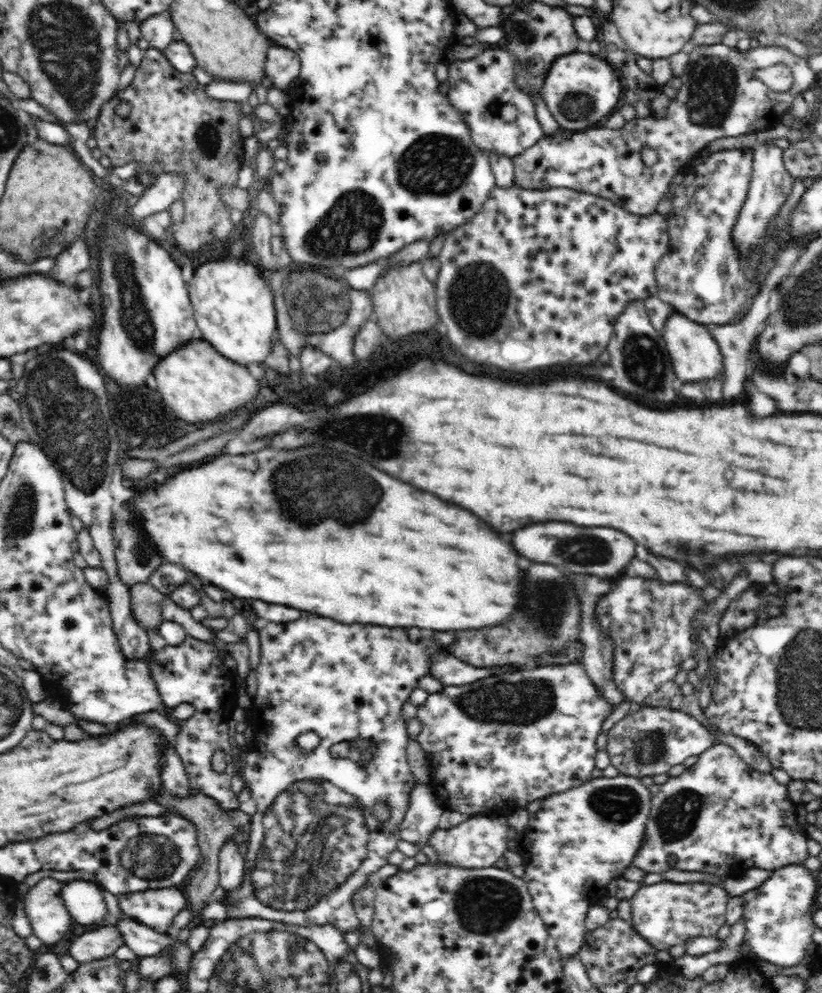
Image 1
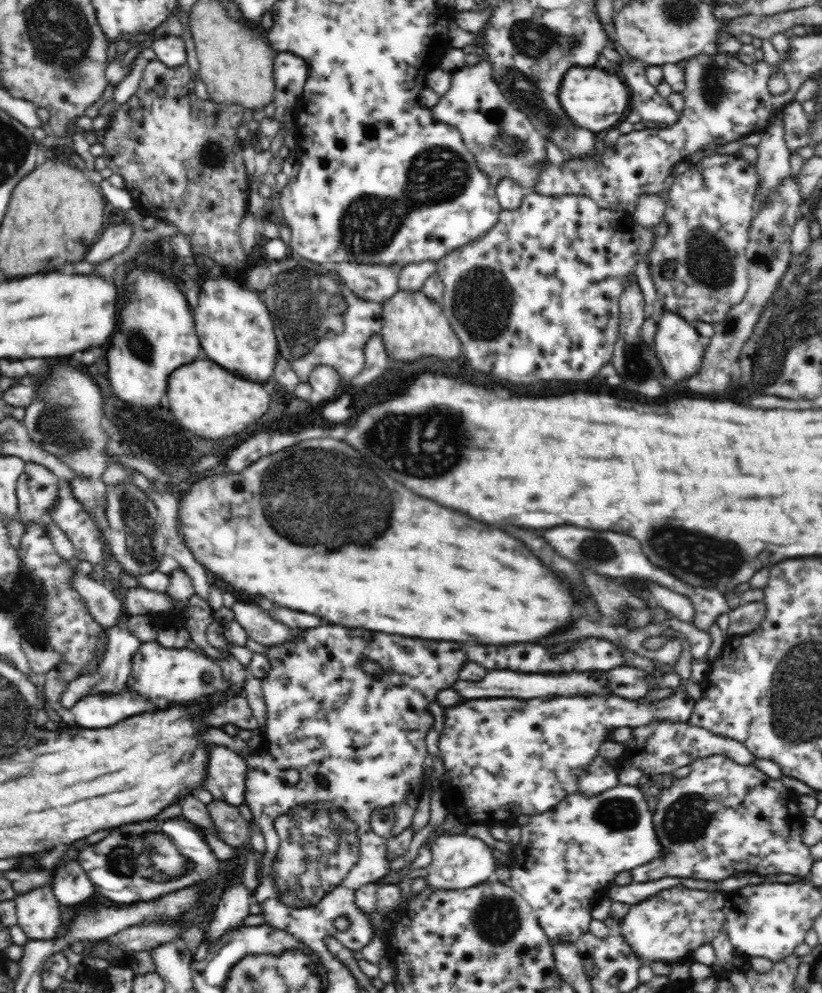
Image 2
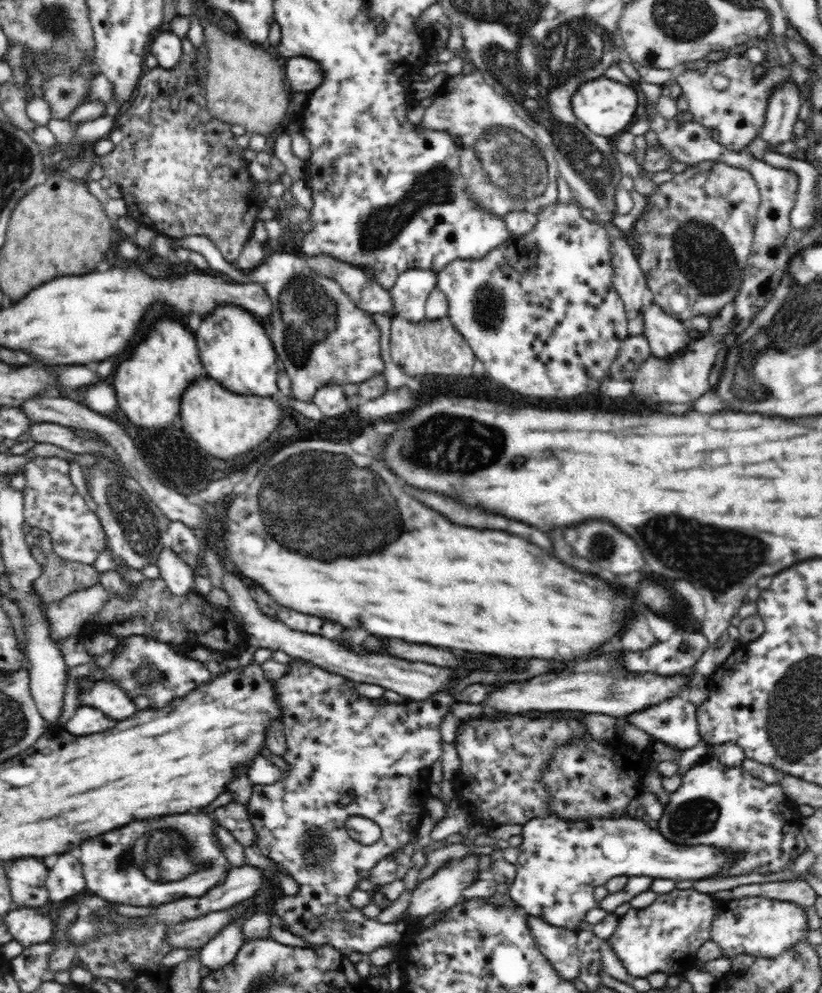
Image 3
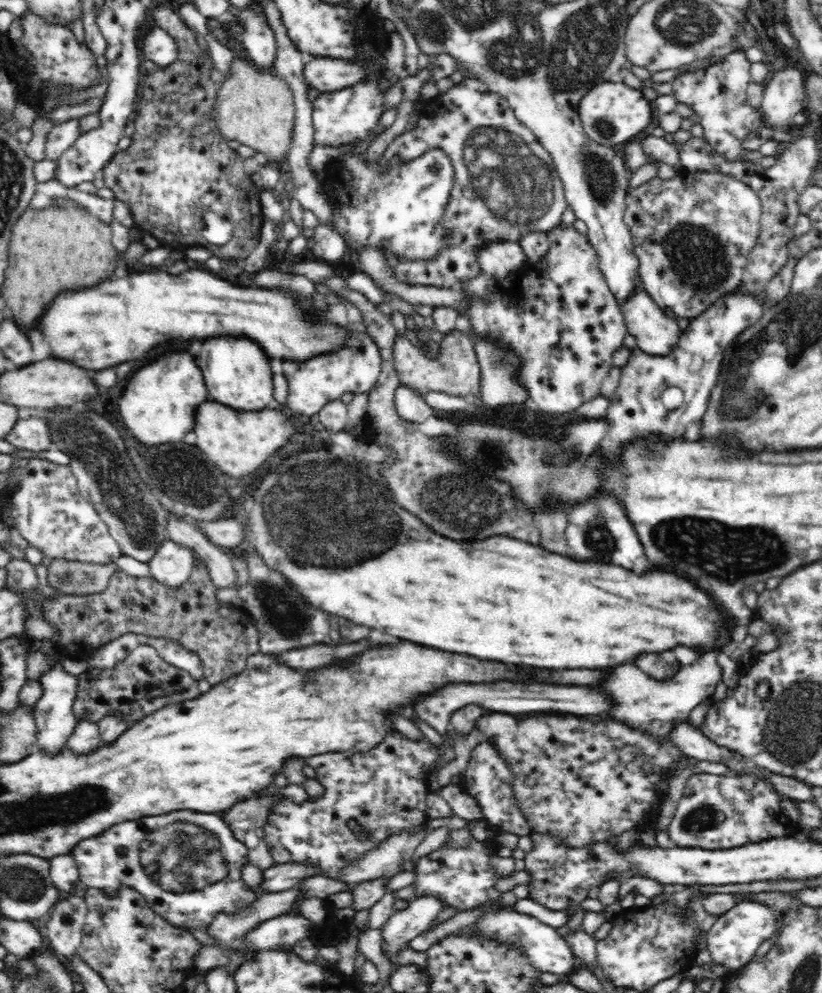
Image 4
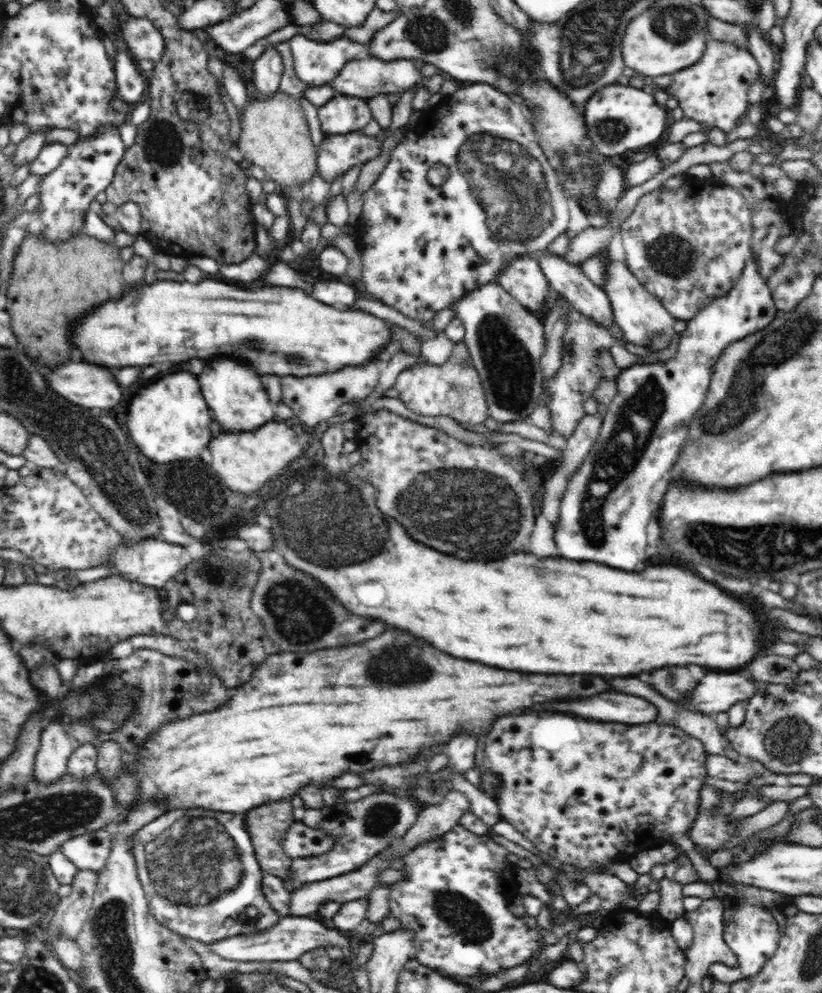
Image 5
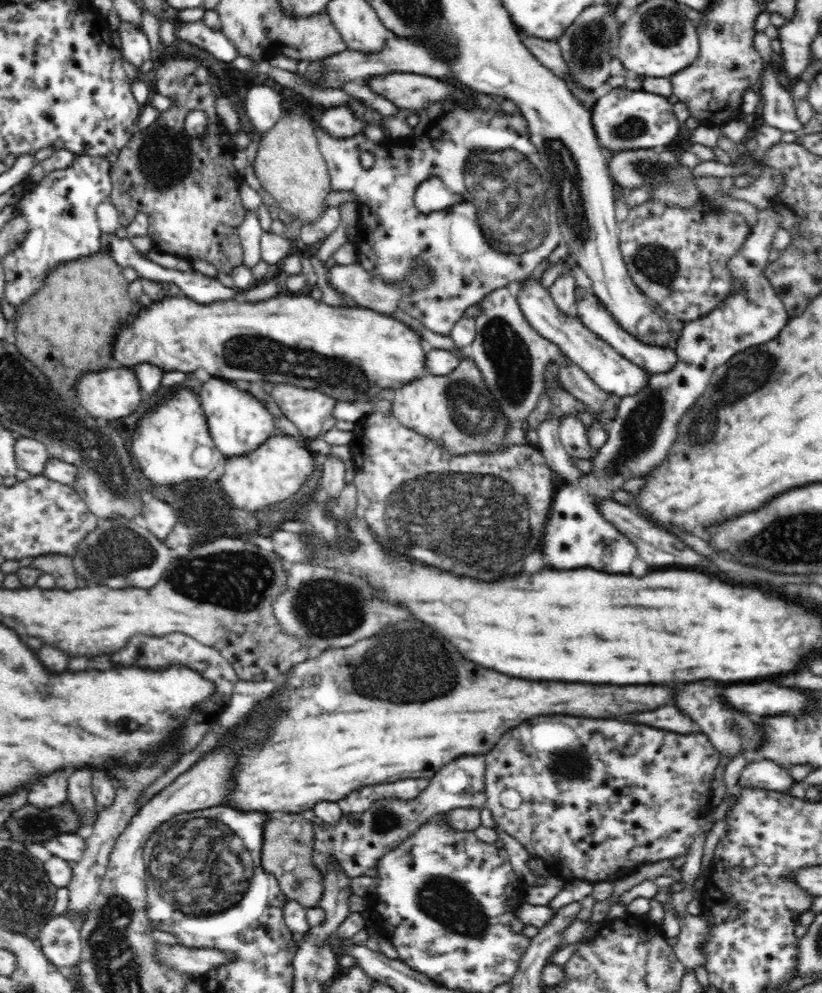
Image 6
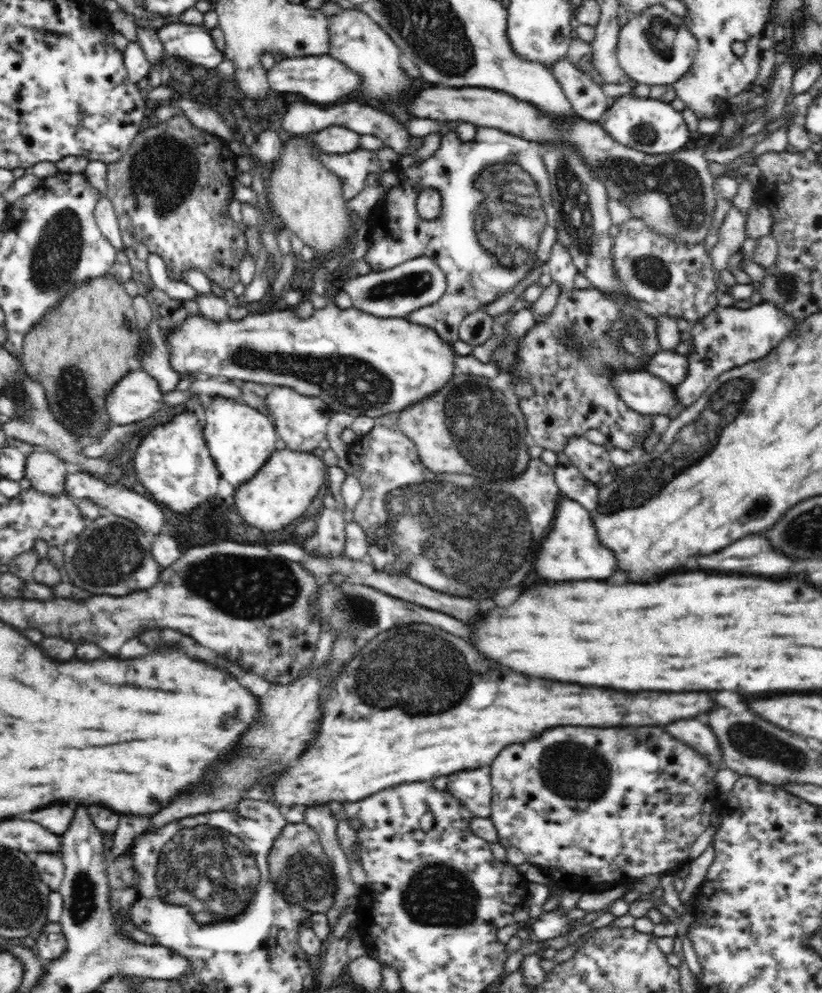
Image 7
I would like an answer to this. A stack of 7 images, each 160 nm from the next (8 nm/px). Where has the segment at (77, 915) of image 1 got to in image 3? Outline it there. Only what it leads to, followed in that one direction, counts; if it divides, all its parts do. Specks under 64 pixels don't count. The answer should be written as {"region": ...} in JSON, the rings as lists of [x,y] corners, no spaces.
{"region":[[[72,854],[58,855],[56,864],[49,868],[45,883],[50,901],[62,902],[82,894],[87,888],[81,859],[74,858]]]}

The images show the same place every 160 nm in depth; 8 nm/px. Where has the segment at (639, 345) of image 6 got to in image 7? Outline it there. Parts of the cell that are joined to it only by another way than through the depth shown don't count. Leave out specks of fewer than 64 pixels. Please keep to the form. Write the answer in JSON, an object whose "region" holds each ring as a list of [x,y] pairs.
{"region":[[[658,350],[644,366],[650,374],[661,378],[672,386],[678,386],[684,382],[688,374],[688,359],[677,352]]]}

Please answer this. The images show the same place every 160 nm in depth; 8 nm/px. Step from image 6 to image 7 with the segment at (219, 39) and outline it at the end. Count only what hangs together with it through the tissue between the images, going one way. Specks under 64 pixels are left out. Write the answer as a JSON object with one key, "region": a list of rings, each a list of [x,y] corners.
{"region":[[[170,23],[158,29],[160,43],[167,56],[186,58],[186,60],[206,69],[217,69],[226,60],[222,50],[218,50],[204,26],[185,23]]]}

